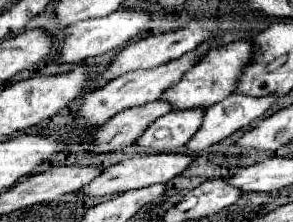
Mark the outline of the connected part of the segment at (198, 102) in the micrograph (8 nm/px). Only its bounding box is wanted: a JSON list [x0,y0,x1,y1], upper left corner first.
[161,40,251,110]

